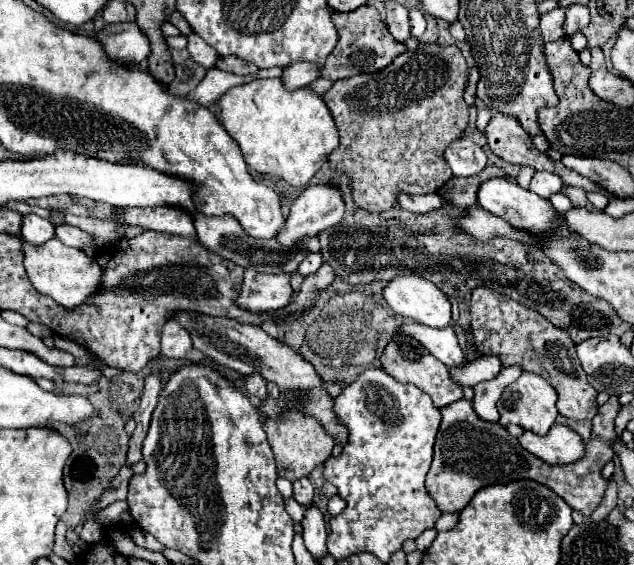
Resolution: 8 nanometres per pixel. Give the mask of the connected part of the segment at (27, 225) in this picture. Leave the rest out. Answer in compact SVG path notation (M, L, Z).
M26 214L22 218L22 240L30 244L44 244L54 238L54 224L36 214Z

